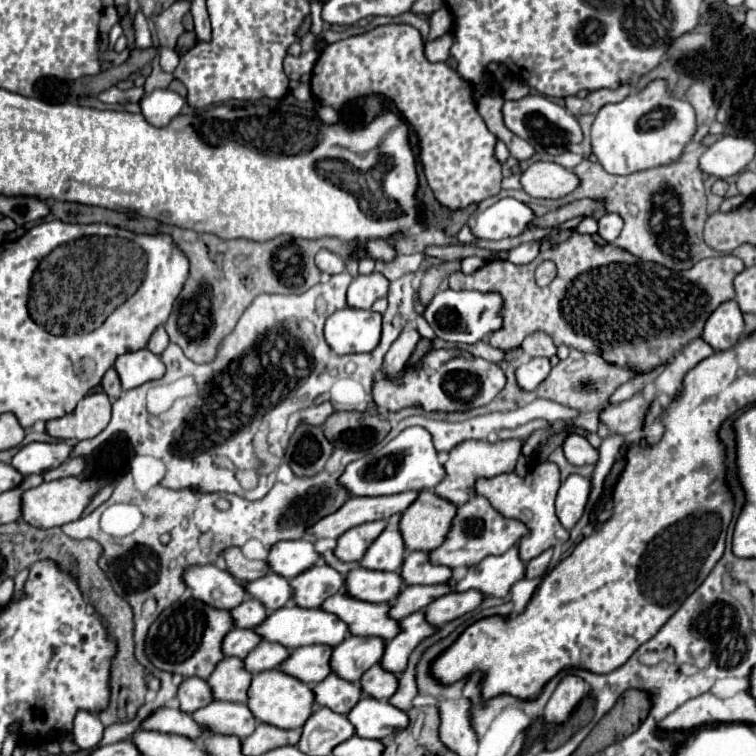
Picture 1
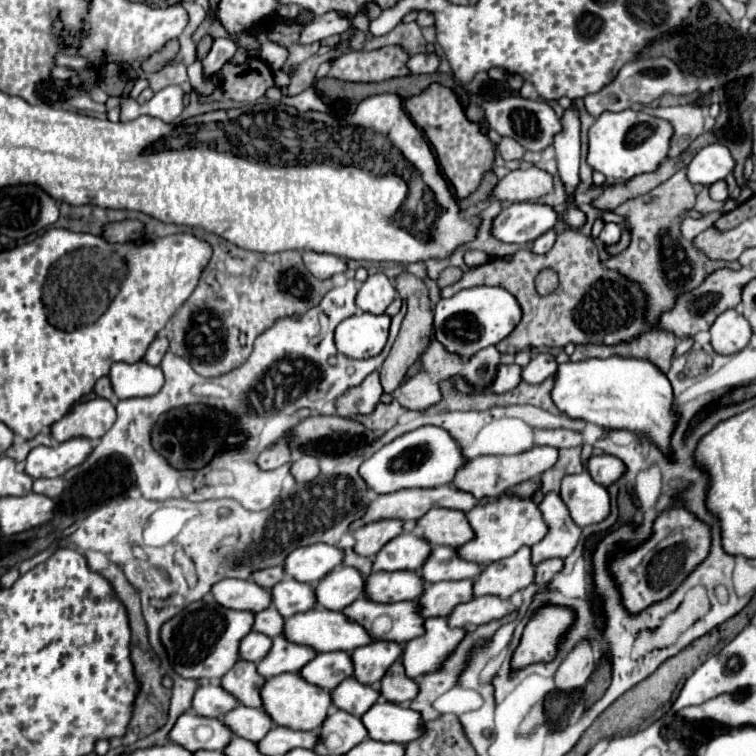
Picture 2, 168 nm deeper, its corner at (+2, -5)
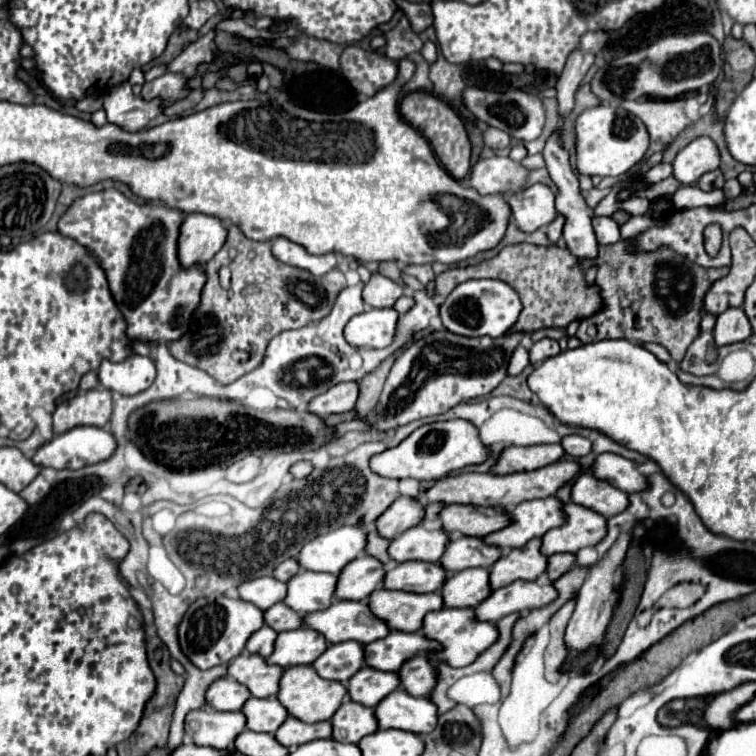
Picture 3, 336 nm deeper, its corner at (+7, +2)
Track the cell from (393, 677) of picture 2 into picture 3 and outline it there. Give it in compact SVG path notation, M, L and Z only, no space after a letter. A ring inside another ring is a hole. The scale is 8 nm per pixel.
M413 657L401 669L401 687L413 697L429 697L437 687L439 673L427 657Z

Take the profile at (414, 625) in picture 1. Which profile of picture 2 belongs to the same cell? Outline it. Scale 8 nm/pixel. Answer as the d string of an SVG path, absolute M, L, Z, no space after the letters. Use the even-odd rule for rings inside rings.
M426 618L424 634L406 642L402 650L402 666L406 676L418 678L426 672L434 672L438 664L458 646L464 636L462 628L450 628L446 618Z

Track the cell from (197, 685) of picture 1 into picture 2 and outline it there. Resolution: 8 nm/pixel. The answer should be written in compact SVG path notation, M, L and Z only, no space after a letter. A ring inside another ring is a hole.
M200 684L192 696L192 710L206 718L220 718L236 704L238 700L234 700L234 696L222 692L220 686L212 684Z

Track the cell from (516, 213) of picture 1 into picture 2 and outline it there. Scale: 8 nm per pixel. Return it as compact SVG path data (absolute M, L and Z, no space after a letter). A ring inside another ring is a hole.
M514 202L492 220L492 236L510 244L526 244L548 232L556 224L550 206L534 202Z

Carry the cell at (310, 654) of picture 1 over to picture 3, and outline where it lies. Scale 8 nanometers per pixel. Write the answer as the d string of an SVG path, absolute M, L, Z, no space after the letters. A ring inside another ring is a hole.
M345 641L337 645L329 645L329 649L313 663L321 677L329 677L335 681L351 679L361 667L365 667L363 645L357 641Z

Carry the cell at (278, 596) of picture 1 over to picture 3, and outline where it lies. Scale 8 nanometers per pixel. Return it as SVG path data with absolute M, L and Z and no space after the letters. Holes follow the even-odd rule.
M303 571L297 573L297 577L293 577L287 583L289 591L285 603L301 615L321 611L333 603L335 587L337 587L337 575Z

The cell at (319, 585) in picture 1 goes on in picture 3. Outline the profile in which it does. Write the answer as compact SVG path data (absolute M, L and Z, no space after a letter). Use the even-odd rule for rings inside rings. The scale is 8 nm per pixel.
M363 553L361 557L357 557L357 561L353 561L353 565L345 567L345 573L339 575L335 597L349 601L363 601L377 587L383 585L383 579L385 579L383 563Z

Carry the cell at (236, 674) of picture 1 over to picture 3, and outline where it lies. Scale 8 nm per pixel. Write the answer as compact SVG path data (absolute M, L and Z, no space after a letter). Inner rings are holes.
M261 655L235 657L229 661L229 677L243 683L253 697L271 697L279 693L279 679L283 675L283 667L269 665Z

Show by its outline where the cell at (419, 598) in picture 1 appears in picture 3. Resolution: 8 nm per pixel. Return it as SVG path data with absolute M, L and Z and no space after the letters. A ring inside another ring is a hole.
M475 567L451 575L443 589L445 607L477 607L493 593L489 585L489 569Z

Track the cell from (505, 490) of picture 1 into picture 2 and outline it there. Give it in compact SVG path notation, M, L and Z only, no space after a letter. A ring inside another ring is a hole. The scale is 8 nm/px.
M556 492L544 494L538 508L548 526L548 532L544 542L532 546L532 564L540 564L548 558L566 558L580 538L580 528L570 520L568 508Z

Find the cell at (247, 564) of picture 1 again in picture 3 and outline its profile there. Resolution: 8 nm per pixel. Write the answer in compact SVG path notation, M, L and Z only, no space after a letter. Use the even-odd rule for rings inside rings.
M289 559L289 561L283 561L277 569L275 569L275 573L273 573L273 577L277 577L279 581L289 581L293 575L297 575L299 573L299 563L297 563L297 559Z

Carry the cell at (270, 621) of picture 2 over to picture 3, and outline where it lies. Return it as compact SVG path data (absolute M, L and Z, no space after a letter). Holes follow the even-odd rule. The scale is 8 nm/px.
M275 603L273 607L269 607L265 611L265 623L273 629L277 629L277 633L281 631L291 631L291 629L299 629L303 627L303 617L293 611L291 607L287 607L285 603Z

